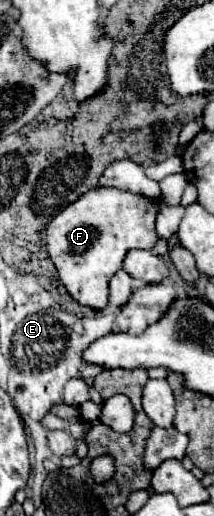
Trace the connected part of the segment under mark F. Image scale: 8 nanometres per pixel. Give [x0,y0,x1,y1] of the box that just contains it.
[47,187,157,309]

